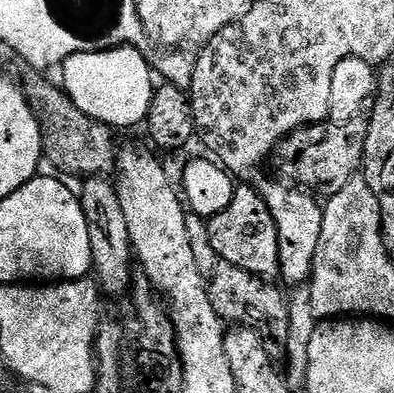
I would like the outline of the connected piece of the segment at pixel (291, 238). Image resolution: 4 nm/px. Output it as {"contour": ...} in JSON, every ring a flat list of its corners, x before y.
{"contour":[[282,180,273,181,257,183,256,189,268,204,272,220,276,220,276,232,280,236,281,281,286,281,287,287,293,288,307,283,310,279,316,260,316,248,320,248,322,206,313,193,301,188,291,188]]}

